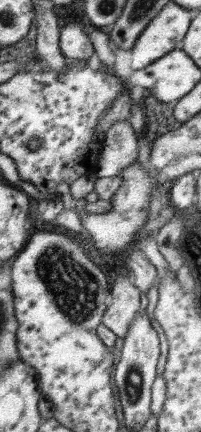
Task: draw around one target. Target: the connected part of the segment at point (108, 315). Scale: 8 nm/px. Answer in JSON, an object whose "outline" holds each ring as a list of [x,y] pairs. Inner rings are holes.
{"outline":[[[117,275],[109,288],[110,299],[100,323],[117,337],[123,338],[131,320],[138,313],[140,290],[132,284],[128,276],[122,275]]]}

